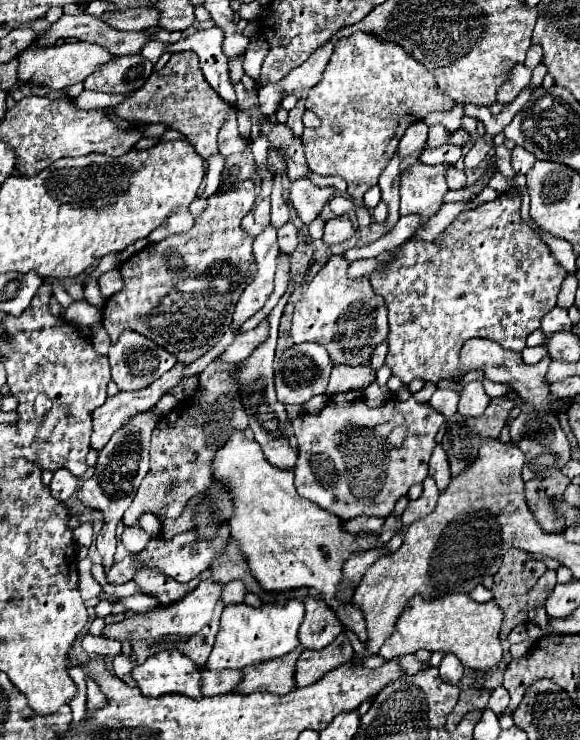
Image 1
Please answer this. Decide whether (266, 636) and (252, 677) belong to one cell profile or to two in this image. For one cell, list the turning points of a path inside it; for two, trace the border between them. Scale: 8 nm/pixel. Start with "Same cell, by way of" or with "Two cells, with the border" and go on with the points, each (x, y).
Two cells, with the border (242, 670), (245, 669), (245, 666), (253, 665), (255, 662), (272, 661), (272, 659), (285, 657), (285, 654), (290, 653)

